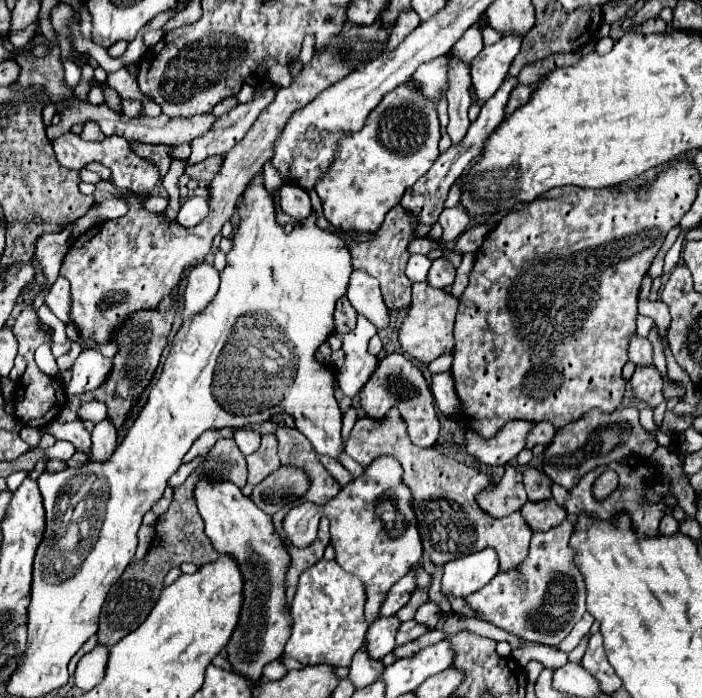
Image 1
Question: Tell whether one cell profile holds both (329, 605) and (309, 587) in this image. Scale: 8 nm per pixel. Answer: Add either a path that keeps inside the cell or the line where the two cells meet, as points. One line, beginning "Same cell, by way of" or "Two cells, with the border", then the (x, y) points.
Same cell, by way of (318, 595)

